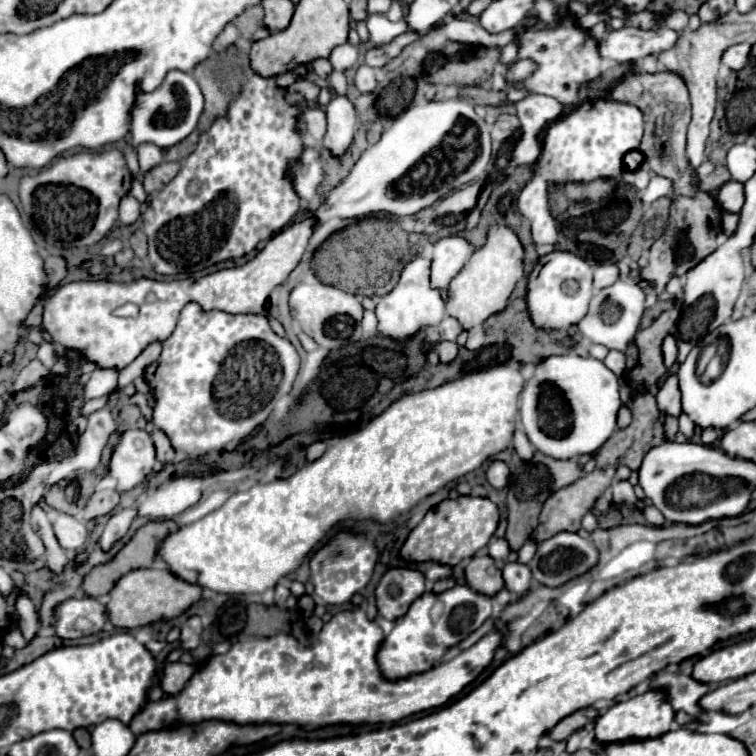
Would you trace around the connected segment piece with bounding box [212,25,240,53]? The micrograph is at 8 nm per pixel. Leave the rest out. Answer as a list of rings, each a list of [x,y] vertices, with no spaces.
[[[228,25],[228,27],[218,35],[218,39],[214,41],[212,49],[214,49],[216,53],[220,53],[220,51],[224,51],[226,47],[234,45],[234,43],[238,41],[238,37],[240,37],[240,31],[238,31],[234,25]]]

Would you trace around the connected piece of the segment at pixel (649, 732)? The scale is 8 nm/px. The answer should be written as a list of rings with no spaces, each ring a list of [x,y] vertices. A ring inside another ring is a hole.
[[[646,691],[640,697],[624,699],[618,705],[610,707],[602,717],[598,717],[594,725],[594,743],[598,747],[610,745],[614,741],[642,741],[642,739],[654,739],[662,733],[670,731],[670,725],[676,717],[676,711],[666,701],[666,695],[662,691]]]

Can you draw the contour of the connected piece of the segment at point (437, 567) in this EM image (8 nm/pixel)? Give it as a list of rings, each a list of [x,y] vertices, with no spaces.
[[[432,563],[430,569],[426,571],[426,579],[430,583],[438,581],[438,579],[446,579],[446,577],[452,577],[452,567],[448,565],[440,565],[440,563]]]

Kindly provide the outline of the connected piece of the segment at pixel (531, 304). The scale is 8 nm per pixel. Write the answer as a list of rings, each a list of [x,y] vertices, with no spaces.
[[[552,251],[538,259],[532,273],[528,275],[528,313],[538,329],[554,331],[576,325],[586,315],[592,291],[592,269],[590,265],[570,251]]]

